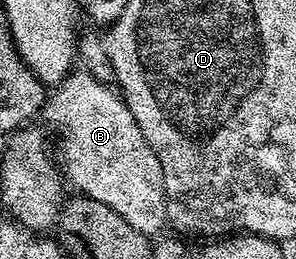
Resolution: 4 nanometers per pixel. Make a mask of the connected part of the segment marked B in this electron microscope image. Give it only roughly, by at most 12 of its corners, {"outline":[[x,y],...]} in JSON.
{"outline":[[72,71],[41,116],[76,193],[149,238],[161,162],[111,84]]}

